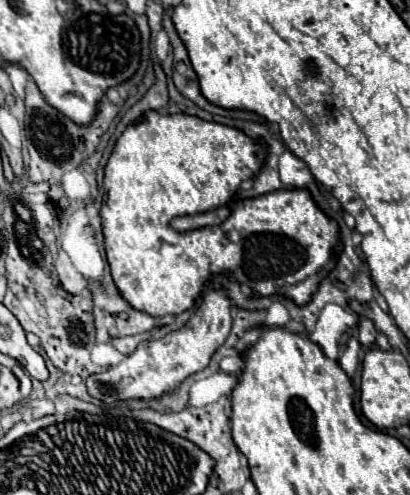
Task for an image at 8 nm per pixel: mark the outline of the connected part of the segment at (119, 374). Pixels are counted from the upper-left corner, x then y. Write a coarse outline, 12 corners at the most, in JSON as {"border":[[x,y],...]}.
{"border":[[224,289],[182,329],[86,379],[106,405],[174,391],[232,327]]}

